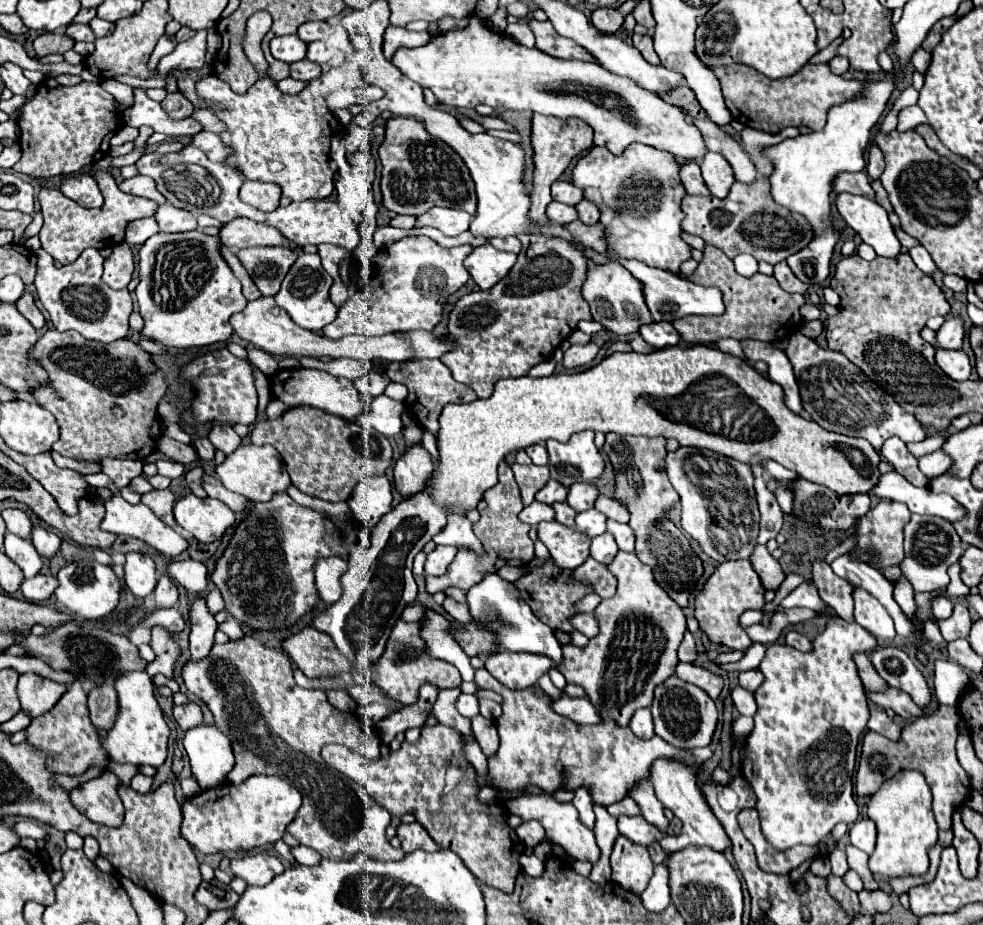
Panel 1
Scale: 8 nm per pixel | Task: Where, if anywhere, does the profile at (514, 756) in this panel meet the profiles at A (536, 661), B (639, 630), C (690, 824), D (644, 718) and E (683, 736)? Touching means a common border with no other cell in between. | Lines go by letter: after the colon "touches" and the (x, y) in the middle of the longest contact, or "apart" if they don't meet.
A: touches (504, 684)
B: touches (615, 723)
C: touches (670, 758)
D: touches (639, 736)
E: touches (670, 743)

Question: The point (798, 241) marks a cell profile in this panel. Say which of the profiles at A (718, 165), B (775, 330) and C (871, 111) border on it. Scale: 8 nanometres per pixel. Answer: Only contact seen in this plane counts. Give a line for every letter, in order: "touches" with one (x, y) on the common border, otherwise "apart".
A: touches (725, 196)
B: touches (720, 250)
C: touches (791, 211)

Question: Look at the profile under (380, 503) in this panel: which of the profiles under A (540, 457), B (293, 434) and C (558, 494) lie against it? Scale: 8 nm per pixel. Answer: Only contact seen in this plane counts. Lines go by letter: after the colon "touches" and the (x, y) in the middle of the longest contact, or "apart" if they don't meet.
A: apart
B: touches (361, 480)
C: apart

